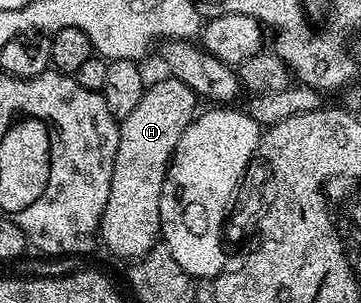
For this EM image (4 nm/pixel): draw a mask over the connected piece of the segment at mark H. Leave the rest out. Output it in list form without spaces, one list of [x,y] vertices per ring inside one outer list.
[[[173,78],[158,80],[147,87],[136,110],[118,126],[118,149],[112,166],[112,190],[102,215],[100,240],[110,252],[133,262],[147,256],[156,246],[160,226],[160,194],[164,190],[166,167],[174,157],[180,134],[194,120],[200,98],[184,82]]]

